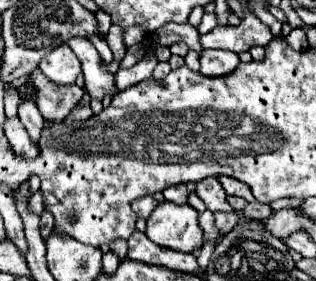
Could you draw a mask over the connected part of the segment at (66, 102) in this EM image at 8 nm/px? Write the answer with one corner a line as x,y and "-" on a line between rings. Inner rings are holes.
40,69
30,73
30,81
36,87
36,105
48,123
60,123
74,109
74,105
86,93
78,85
50,83

